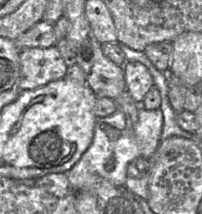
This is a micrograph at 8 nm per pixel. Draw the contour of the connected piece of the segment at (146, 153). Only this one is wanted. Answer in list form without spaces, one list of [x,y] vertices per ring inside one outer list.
[[[138,106],[138,119],[135,125],[135,139],[140,157],[150,159],[159,144],[163,127],[163,114],[160,108],[148,110]]]

